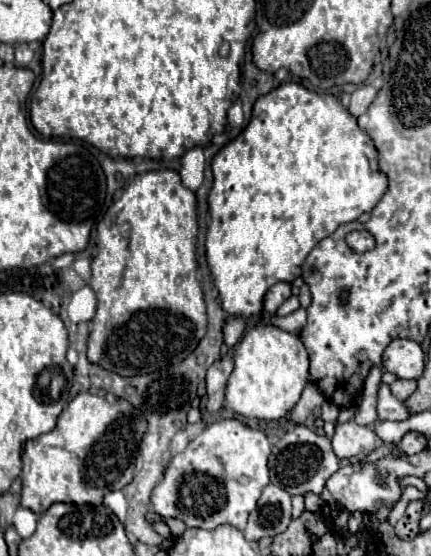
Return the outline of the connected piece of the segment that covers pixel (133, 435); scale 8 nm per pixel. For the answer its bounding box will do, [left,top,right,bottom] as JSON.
[20,393,146,515]

